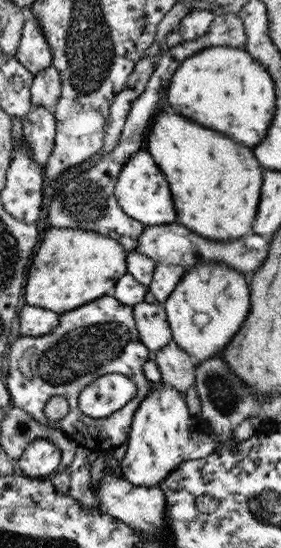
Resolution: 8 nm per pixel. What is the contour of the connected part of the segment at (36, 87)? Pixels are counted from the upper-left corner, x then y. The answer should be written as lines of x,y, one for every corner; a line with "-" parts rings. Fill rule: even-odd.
53,65
33,76
30,88
33,105
40,105
54,113
54,105
61,94
60,76
61,74

